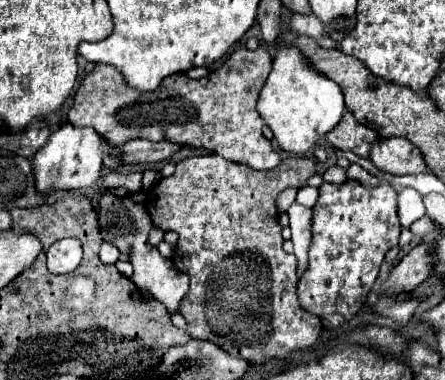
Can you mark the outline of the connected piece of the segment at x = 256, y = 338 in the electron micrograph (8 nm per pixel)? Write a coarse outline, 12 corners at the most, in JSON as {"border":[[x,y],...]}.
{"border":[[307,156],[177,162],[145,208],[179,234],[193,338],[263,364],[315,344],[277,196]]}

